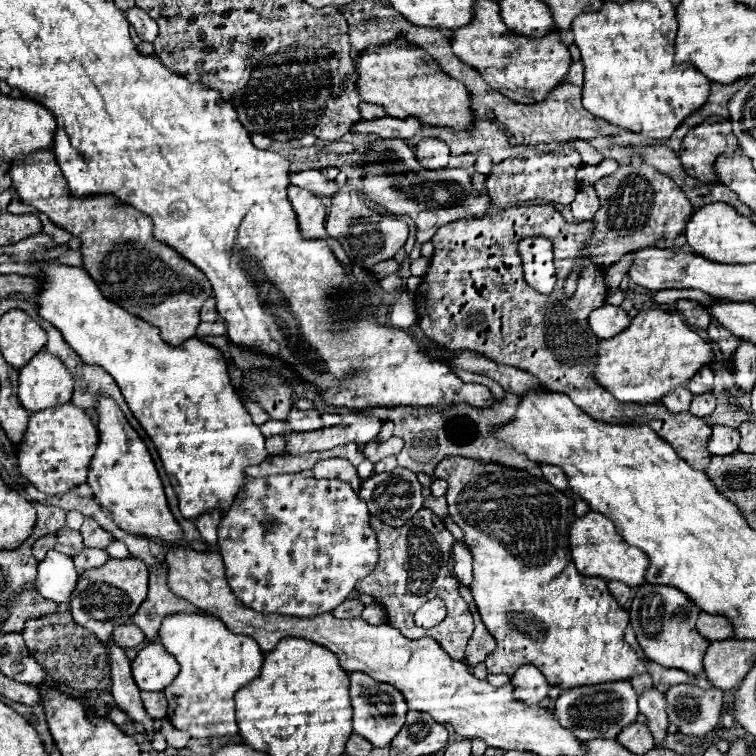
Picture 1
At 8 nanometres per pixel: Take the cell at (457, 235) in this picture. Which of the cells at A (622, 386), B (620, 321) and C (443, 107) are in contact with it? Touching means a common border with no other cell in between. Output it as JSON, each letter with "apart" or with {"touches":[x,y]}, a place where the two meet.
{"A":{"touches":[607,389]},"B":{"touches":[588,323]},"C":"apart"}

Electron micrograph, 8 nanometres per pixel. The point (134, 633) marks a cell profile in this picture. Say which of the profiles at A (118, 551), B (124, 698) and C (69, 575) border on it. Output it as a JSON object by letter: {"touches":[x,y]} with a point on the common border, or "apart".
{"A":"apart","B":{"touches":[117,645]},"C":"apart"}

